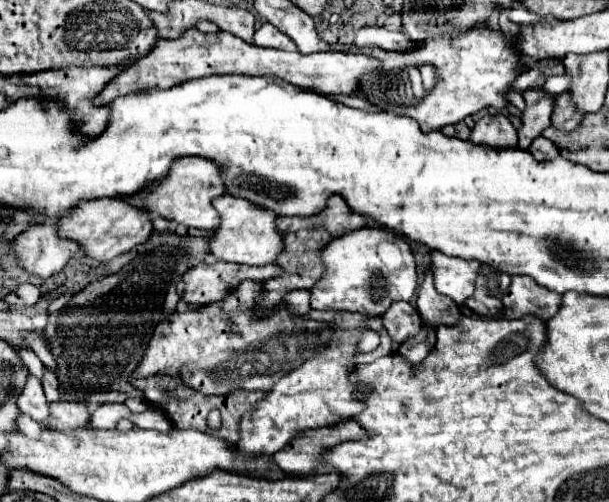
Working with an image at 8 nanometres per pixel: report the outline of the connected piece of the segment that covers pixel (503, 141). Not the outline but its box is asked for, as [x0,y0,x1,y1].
[469,114,517,148]

